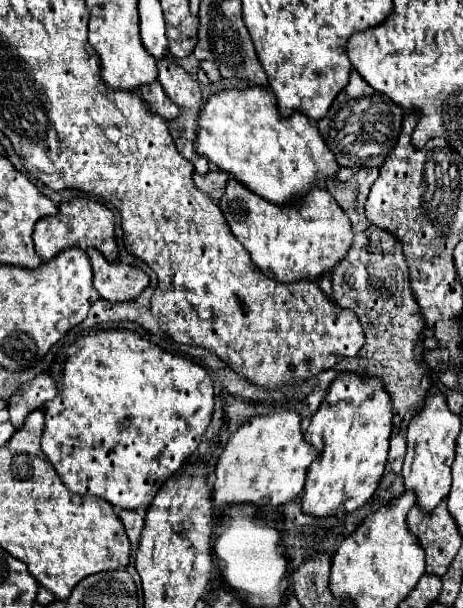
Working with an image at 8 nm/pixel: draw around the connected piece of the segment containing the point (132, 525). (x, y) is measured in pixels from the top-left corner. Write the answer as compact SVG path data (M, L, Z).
M118 508L116 514L120 516L120 520L122 520L124 528L126 528L126 534L128 534L130 542L132 542L132 548L136 548L138 538L140 538L140 530L142 530L142 526L144 526L142 514L140 514L138 510L130 512L130 510L126 510L126 508Z

